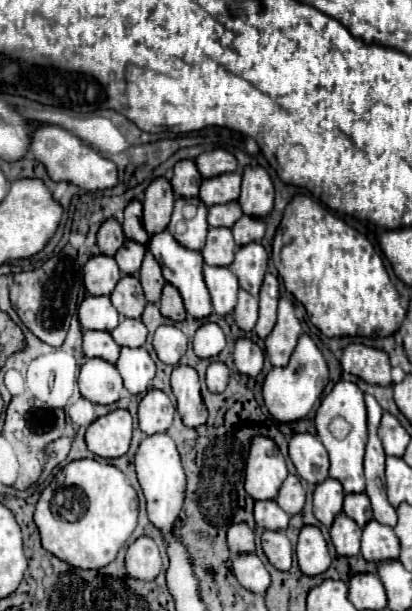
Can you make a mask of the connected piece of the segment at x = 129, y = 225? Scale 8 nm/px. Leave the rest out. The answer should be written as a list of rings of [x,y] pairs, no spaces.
[[[138,199],[130,201],[124,209],[124,221],[122,221],[122,227],[124,227],[124,233],[128,239],[134,239],[142,245],[148,243],[150,235],[146,233],[144,225],[142,225],[142,203]]]

